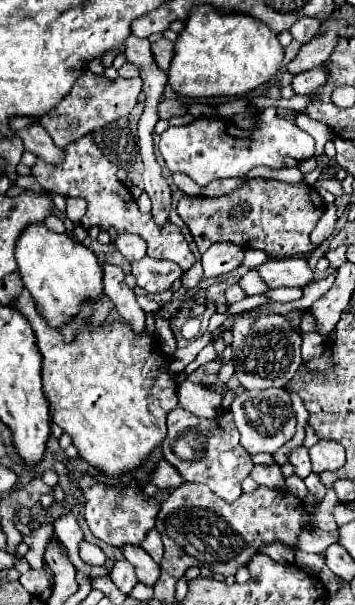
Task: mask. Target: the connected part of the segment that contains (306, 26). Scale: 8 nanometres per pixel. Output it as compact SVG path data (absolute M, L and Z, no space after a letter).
M300 18L296 20L296 24L290 28L290 34L294 40L298 40L300 44L306 44L306 40L314 38L314 32L320 28L320 22L316 18Z

